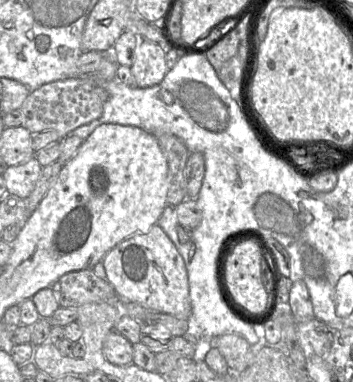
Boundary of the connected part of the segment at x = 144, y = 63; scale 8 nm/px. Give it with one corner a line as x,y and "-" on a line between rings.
139,42
135,60
130,66
136,87
151,87
163,80
168,72
165,61
166,51
166,48
155,42

